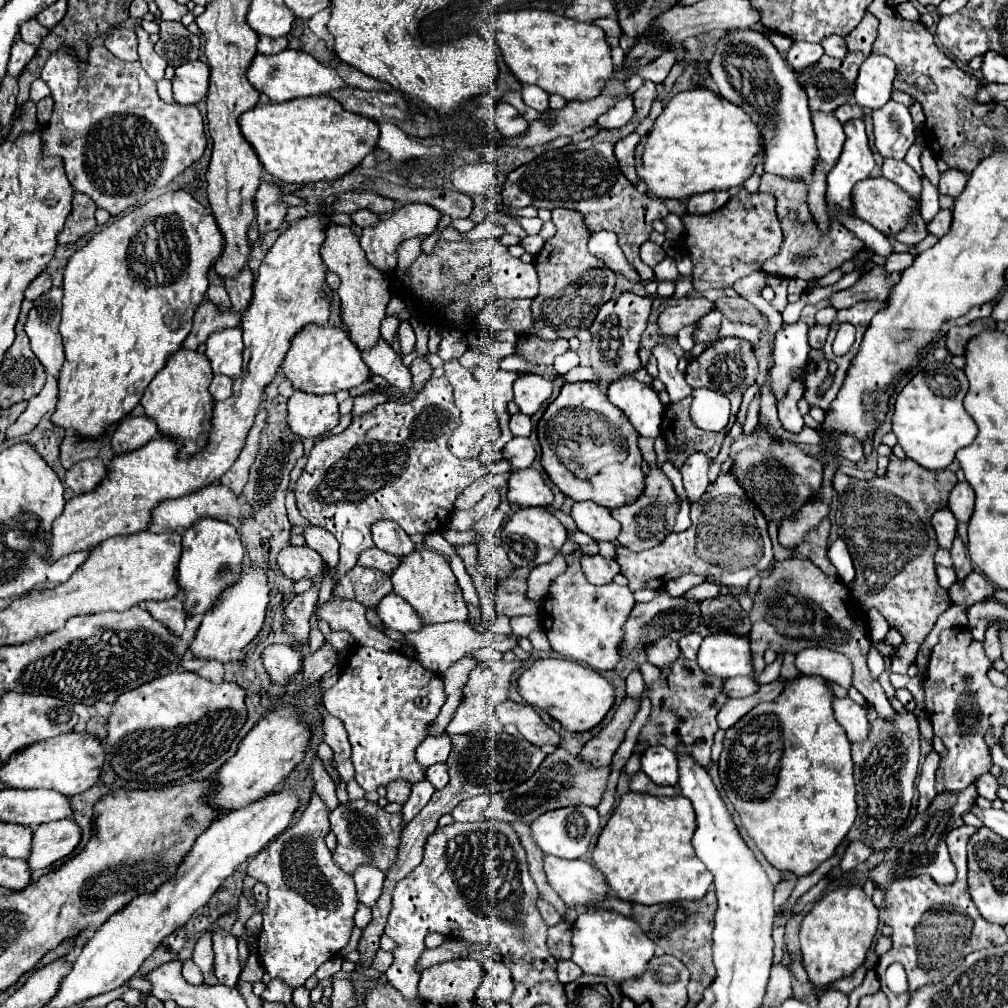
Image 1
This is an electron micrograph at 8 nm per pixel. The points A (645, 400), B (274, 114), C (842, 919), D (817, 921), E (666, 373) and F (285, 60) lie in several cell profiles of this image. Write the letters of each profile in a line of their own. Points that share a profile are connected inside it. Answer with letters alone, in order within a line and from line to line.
A
B
C D
E
F

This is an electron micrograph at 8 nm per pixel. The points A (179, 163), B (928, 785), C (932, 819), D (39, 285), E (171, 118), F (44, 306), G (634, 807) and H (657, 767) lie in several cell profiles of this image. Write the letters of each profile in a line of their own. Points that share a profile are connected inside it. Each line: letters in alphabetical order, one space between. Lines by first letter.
A E
B
C
D
F
G
H

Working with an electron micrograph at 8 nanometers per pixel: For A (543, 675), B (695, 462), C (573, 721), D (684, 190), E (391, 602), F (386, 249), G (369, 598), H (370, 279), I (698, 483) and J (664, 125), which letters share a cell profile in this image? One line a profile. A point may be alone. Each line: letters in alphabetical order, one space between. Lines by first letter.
A C
B I
D J
E
F
G
H

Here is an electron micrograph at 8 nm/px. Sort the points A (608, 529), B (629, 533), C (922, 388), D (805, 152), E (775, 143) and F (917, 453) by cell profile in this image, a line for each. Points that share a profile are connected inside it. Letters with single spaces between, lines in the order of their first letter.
A
B
C F
D E

